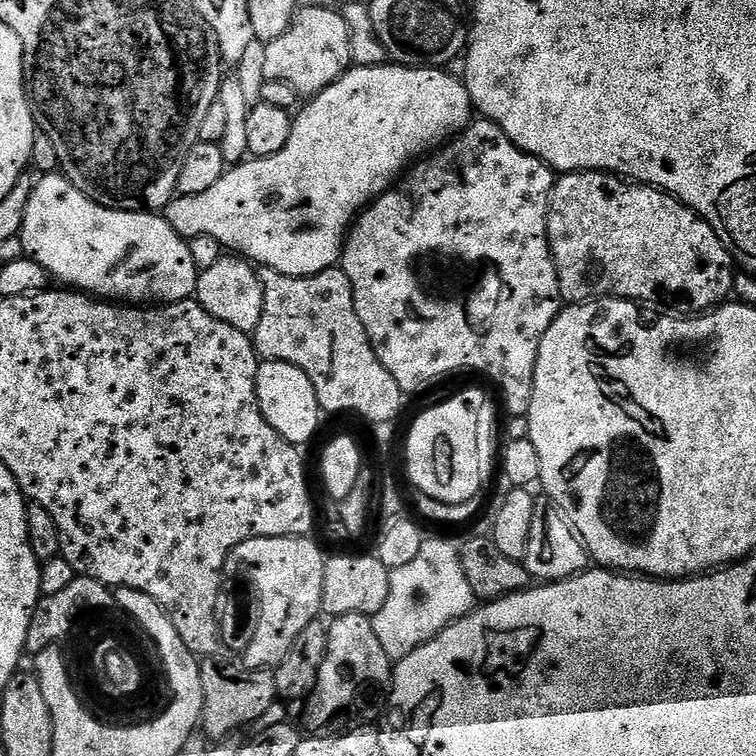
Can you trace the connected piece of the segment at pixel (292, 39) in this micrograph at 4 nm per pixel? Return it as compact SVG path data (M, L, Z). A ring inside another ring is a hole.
M304 8L297 11L296 16L288 24L288 29L278 38L267 41L263 45L264 61L260 68L264 71L262 74L264 80L281 80L286 82L286 86L294 86L297 97L311 98L317 96L326 86L343 76L352 64L351 58L351 34L347 28L346 18L343 11L332 8Z

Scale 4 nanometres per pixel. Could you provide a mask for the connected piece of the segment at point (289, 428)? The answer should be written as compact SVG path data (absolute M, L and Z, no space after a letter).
M265 360L256 370L256 397L262 410L262 418L282 434L286 442L297 446L305 446L316 436L320 428L322 409L318 402L318 394L314 394L314 382L298 370L290 362Z

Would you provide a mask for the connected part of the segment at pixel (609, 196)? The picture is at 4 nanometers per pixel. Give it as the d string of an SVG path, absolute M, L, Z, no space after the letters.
M565 172L553 183L550 202L548 203L548 245L556 263L556 273L560 283L560 295L565 301L583 304L586 300L597 298L615 298L634 300L641 305L656 304L659 300L673 300L676 304L685 304L688 310L711 310L727 301L734 292L734 261L726 246L707 220L703 220L693 208L688 208L682 201L659 188L650 188L647 184L629 182L614 176L610 172Z

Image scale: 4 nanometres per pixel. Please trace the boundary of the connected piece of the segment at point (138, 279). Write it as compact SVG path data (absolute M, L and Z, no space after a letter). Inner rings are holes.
M63 174L55 175L44 176L41 180L37 179L32 185L30 202L26 202L26 214L22 218L22 230L20 231L19 238L27 259L38 262L38 266L45 268L53 281L61 280L64 283L61 285L67 286L69 289L79 290L81 293L91 294L93 297L103 298L108 302L127 302L132 306L148 306L153 302L157 305L176 304L179 300L195 297L198 269L194 266L194 258L190 258L188 240L185 237L179 236L168 225L167 219L163 215L151 212L124 212L120 208L108 208L105 204L94 202L89 196L78 191Z

